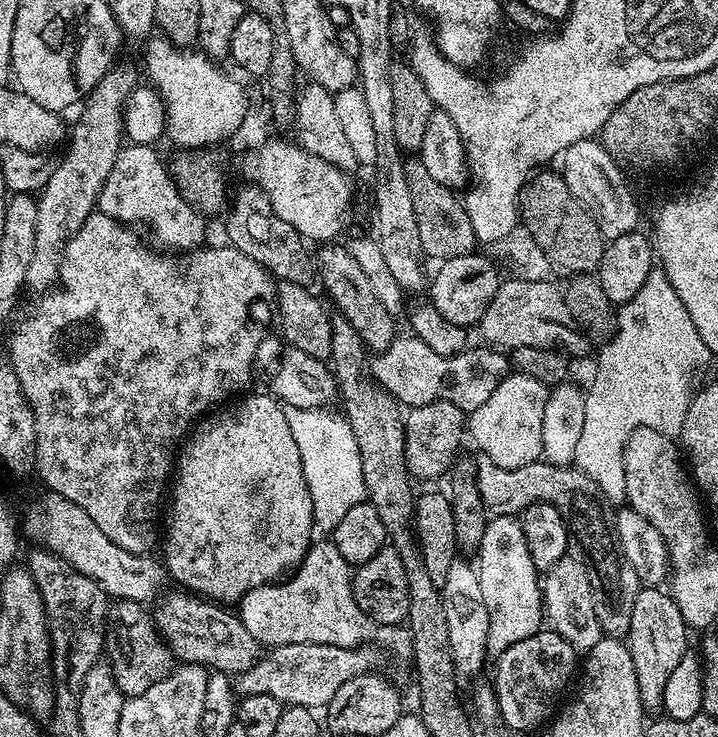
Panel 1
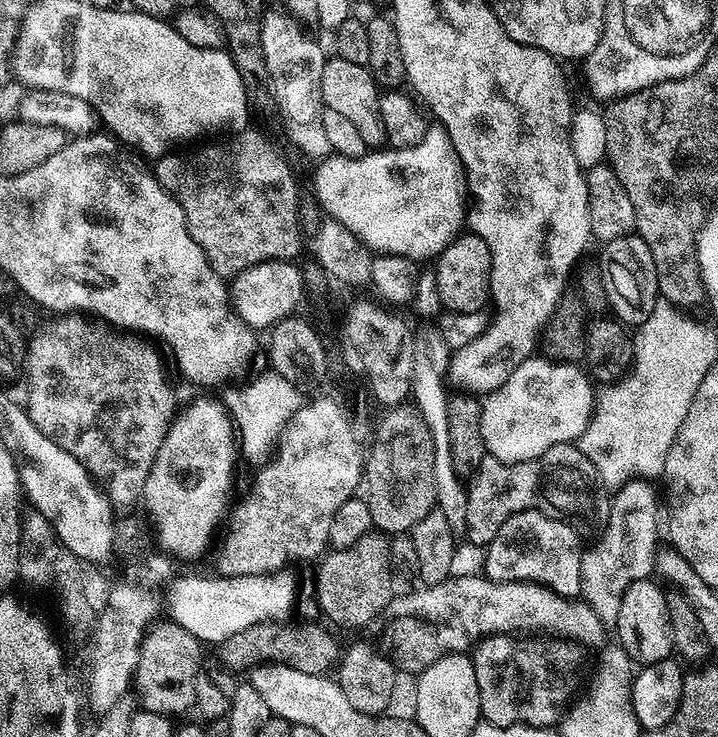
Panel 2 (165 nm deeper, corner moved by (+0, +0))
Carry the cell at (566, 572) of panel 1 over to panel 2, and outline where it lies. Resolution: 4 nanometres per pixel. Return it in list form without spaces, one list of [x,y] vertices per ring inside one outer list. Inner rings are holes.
[[[639,478],[629,481],[615,489],[610,506],[610,515],[603,525],[604,533],[600,541],[592,549],[585,551],[580,557],[580,596],[584,603],[598,614],[598,618],[604,625],[615,625],[618,618],[618,610],[622,607],[622,594],[635,580],[646,580],[653,575],[656,567],[656,492],[653,485],[647,480]]]

